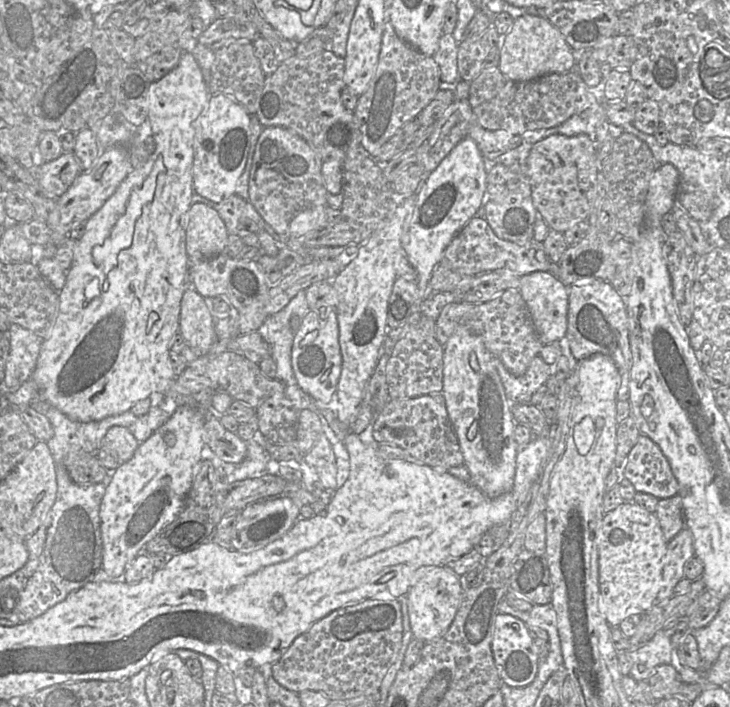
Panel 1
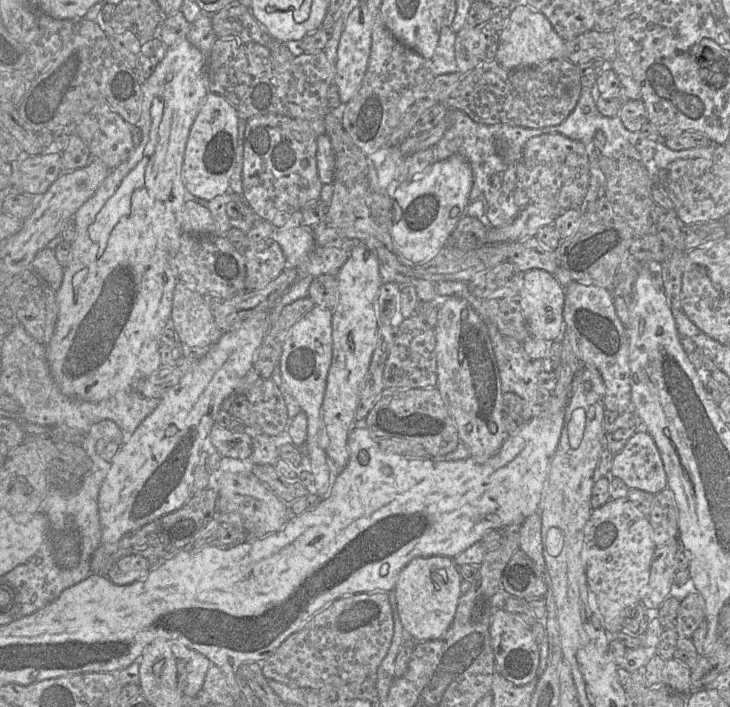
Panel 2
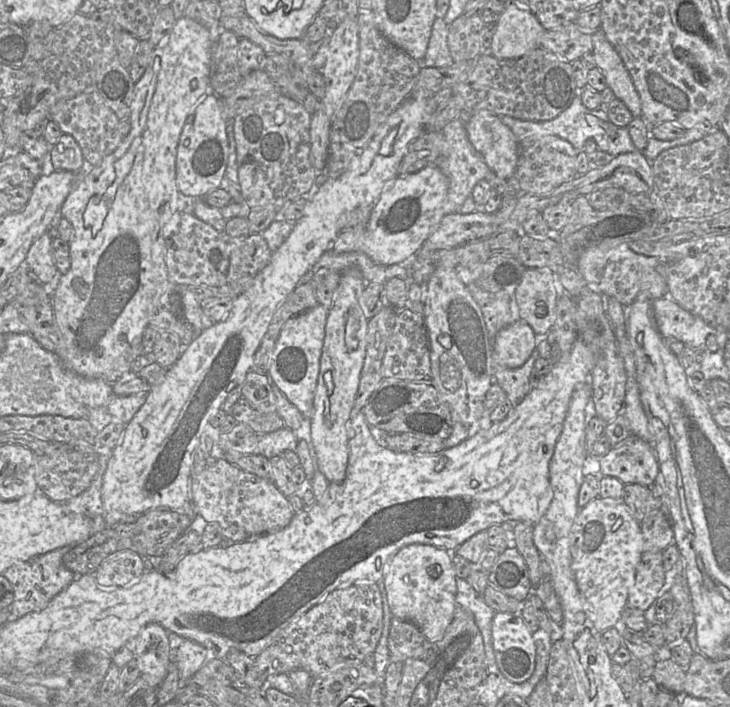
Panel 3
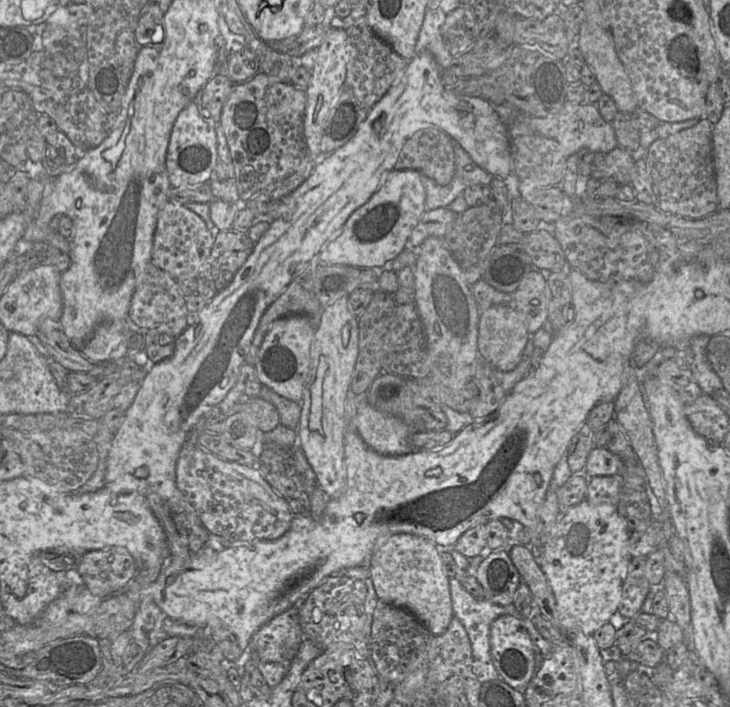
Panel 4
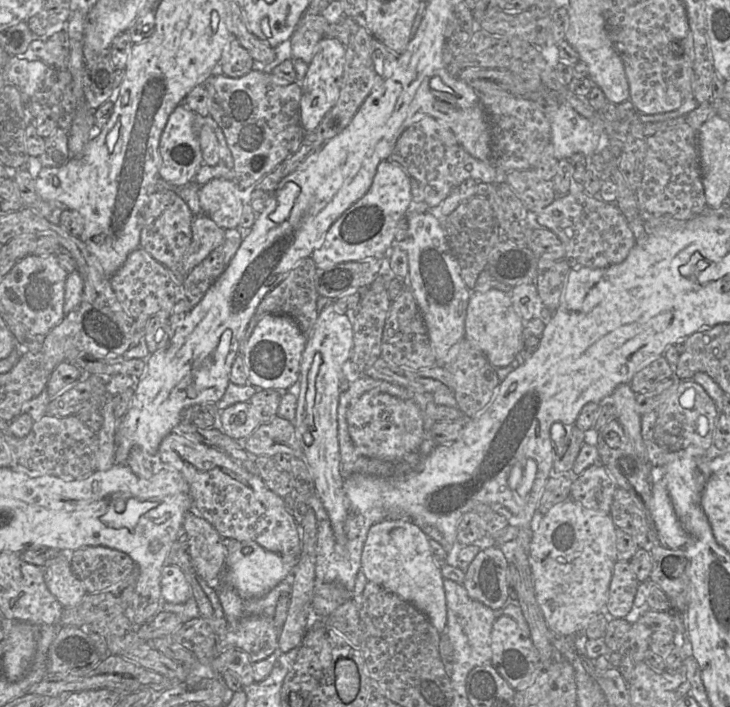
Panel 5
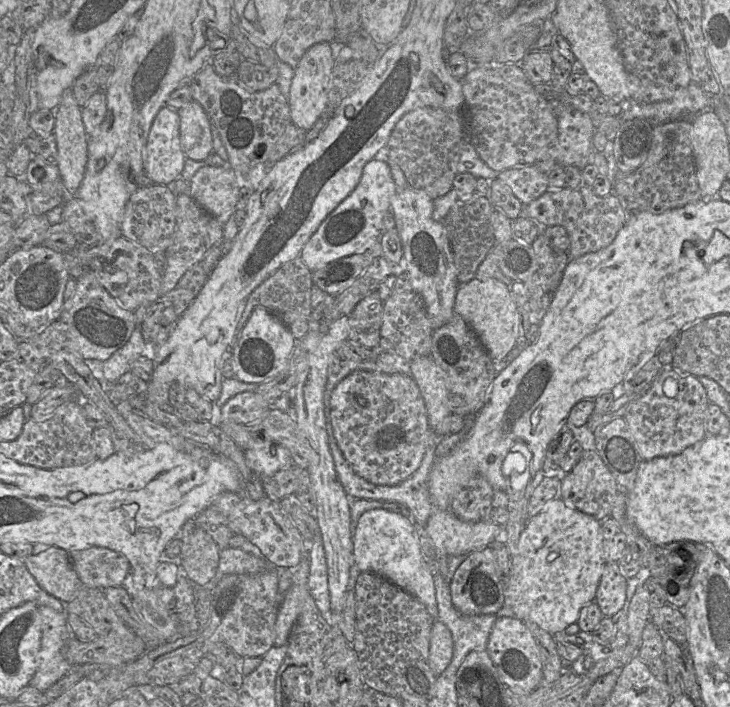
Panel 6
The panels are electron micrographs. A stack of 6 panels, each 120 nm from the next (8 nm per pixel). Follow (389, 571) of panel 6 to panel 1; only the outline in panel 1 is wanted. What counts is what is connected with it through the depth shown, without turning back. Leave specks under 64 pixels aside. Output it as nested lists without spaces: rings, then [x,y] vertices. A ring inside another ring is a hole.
[[[446,565],[424,566],[416,570],[406,594],[410,627],[414,638],[430,641],[444,636],[448,631],[464,593],[459,577]]]

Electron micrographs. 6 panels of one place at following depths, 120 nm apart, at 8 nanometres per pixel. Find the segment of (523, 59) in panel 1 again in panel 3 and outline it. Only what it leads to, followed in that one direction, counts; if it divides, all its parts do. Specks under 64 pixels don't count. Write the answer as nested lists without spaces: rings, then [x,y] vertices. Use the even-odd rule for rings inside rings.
[[[508,2],[496,23],[496,31],[492,39],[490,52],[498,59],[520,58],[539,48],[539,38],[545,29],[538,19],[527,9],[515,2]]]

